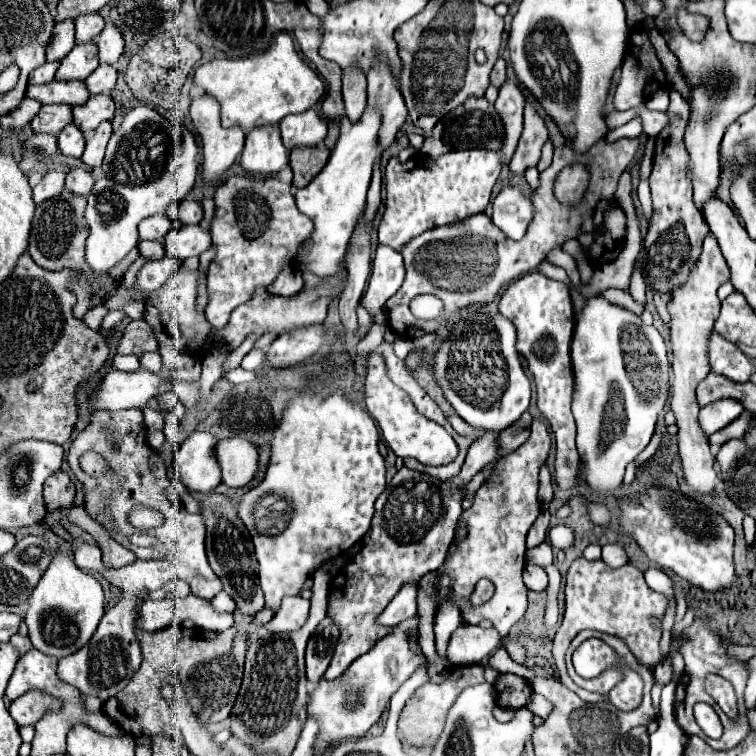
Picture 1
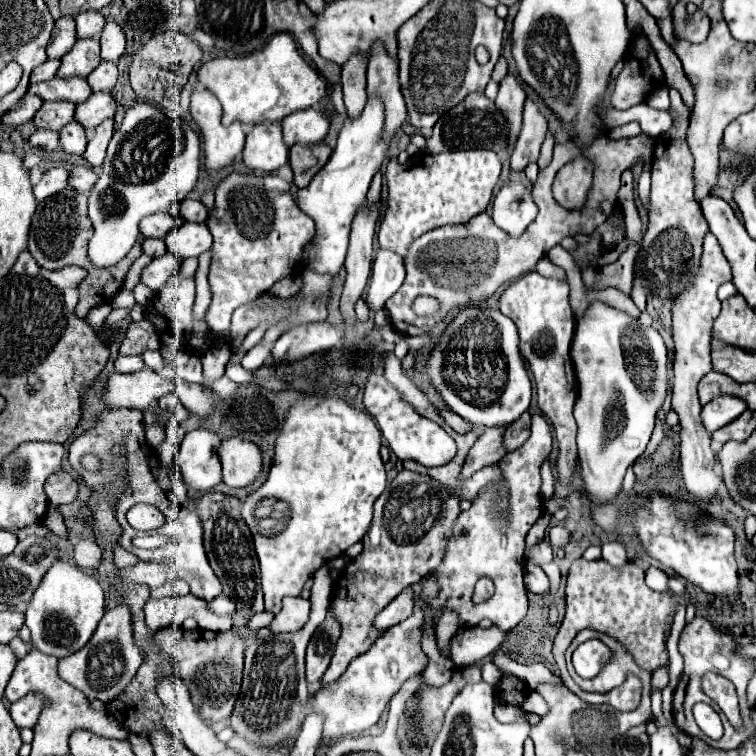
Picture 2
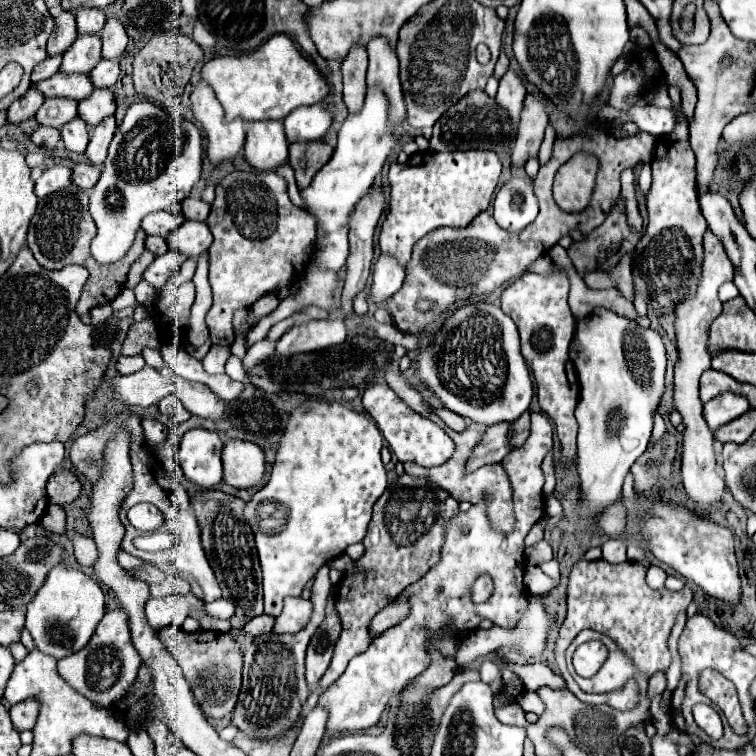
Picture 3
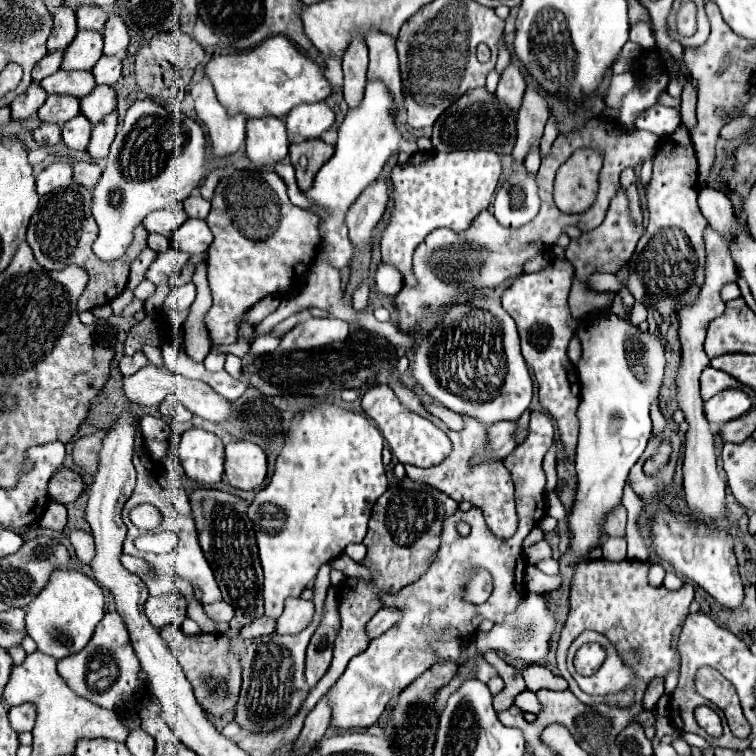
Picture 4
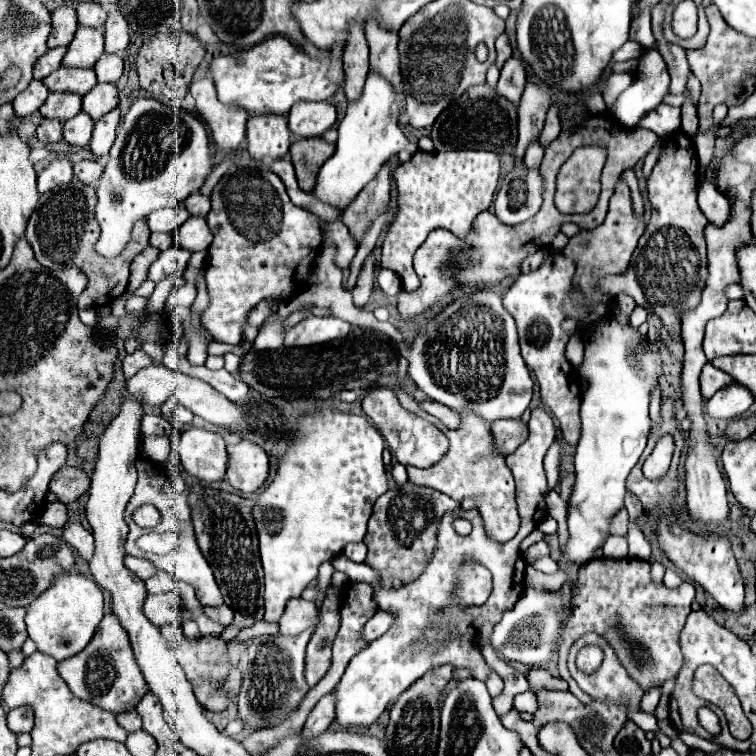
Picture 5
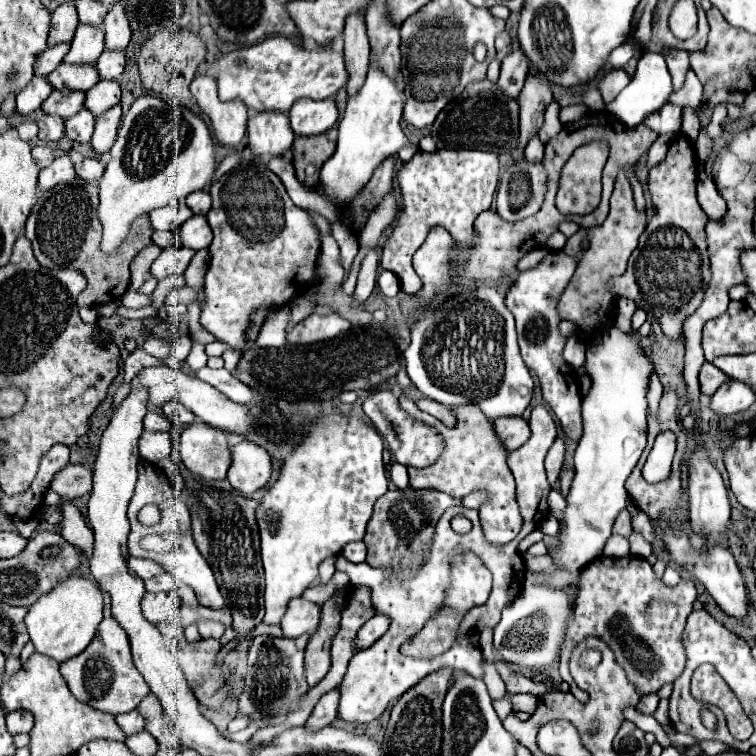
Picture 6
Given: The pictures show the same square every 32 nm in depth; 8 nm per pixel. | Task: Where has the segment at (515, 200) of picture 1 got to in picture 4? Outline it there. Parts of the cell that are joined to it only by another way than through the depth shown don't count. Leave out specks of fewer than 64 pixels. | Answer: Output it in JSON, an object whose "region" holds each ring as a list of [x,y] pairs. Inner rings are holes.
{"region":[[[524,170],[512,172],[512,176],[500,186],[494,200],[494,216],[506,228],[520,228],[534,220],[540,208],[536,176]]]}

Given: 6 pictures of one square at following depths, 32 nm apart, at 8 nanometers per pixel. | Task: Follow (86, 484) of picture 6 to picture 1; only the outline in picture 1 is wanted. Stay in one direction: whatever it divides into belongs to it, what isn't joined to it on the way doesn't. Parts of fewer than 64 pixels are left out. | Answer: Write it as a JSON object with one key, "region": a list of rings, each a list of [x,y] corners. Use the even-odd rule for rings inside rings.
{"region":[[[64,472],[52,474],[44,482],[44,492],[42,492],[46,512],[54,512],[58,508],[70,506],[74,502],[74,494],[76,494],[76,488],[74,488],[72,480],[68,478],[68,474],[64,474]]]}

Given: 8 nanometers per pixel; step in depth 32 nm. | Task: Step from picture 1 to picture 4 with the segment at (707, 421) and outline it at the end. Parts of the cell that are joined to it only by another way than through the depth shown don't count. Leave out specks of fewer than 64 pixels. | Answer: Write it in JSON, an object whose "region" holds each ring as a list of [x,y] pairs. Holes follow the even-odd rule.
{"region":[[[724,390],[704,404],[704,414],[710,424],[730,422],[750,410],[750,396],[742,390]]]}

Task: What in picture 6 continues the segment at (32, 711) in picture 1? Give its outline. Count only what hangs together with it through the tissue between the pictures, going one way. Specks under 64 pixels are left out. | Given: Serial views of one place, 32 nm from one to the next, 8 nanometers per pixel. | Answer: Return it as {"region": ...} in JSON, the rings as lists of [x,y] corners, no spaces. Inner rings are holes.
{"region":[[[16,710],[16,712],[8,712],[6,714],[6,726],[10,734],[20,734],[20,732],[30,732],[30,728],[34,726],[34,718],[30,712],[24,710]]]}

